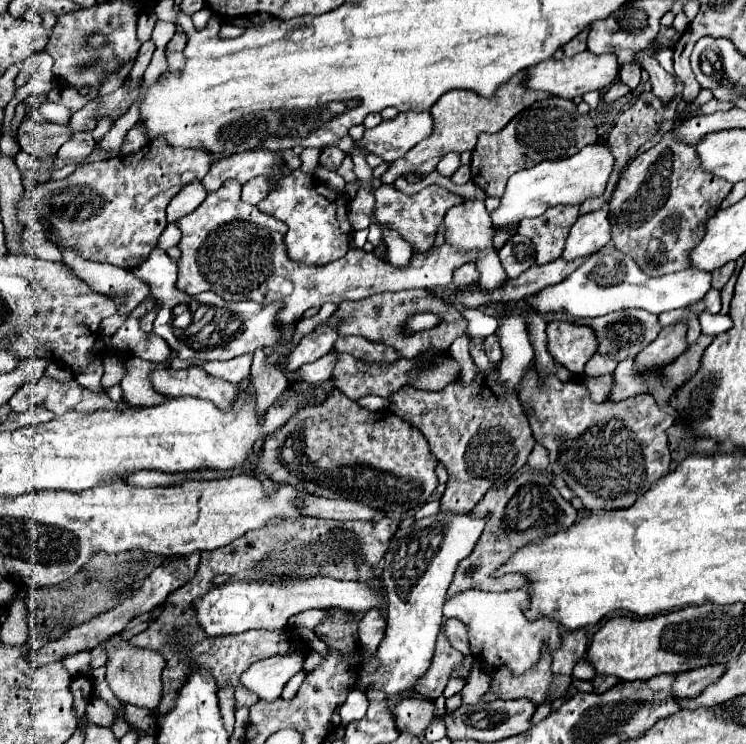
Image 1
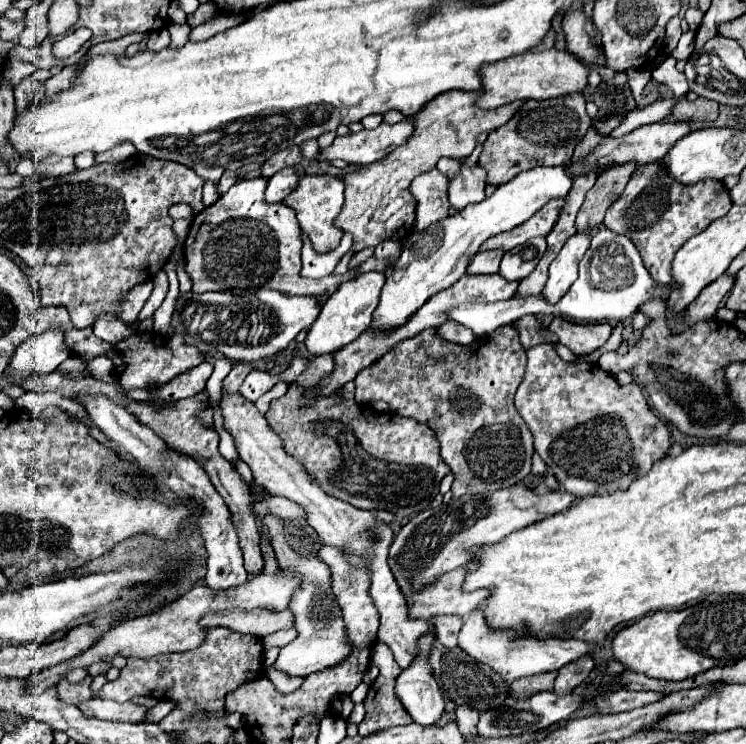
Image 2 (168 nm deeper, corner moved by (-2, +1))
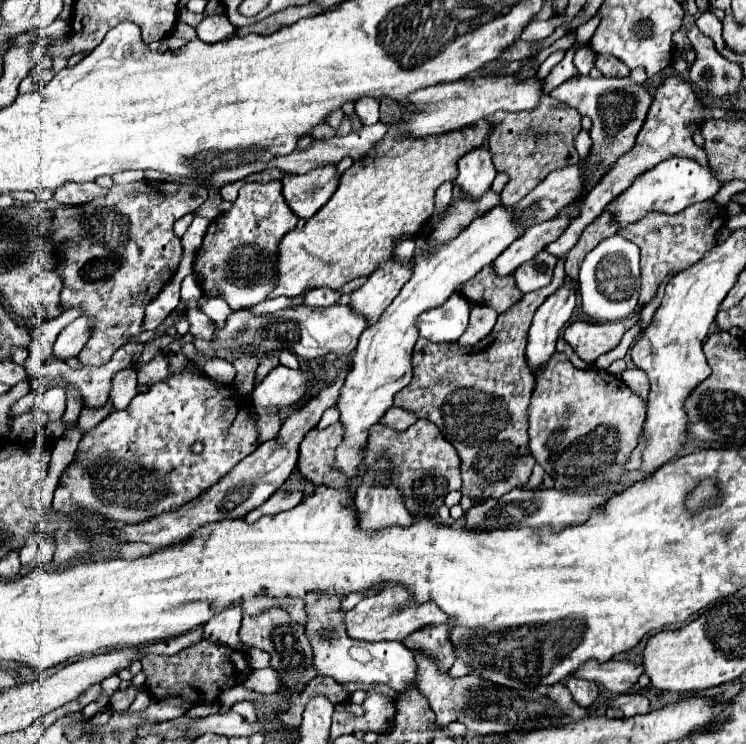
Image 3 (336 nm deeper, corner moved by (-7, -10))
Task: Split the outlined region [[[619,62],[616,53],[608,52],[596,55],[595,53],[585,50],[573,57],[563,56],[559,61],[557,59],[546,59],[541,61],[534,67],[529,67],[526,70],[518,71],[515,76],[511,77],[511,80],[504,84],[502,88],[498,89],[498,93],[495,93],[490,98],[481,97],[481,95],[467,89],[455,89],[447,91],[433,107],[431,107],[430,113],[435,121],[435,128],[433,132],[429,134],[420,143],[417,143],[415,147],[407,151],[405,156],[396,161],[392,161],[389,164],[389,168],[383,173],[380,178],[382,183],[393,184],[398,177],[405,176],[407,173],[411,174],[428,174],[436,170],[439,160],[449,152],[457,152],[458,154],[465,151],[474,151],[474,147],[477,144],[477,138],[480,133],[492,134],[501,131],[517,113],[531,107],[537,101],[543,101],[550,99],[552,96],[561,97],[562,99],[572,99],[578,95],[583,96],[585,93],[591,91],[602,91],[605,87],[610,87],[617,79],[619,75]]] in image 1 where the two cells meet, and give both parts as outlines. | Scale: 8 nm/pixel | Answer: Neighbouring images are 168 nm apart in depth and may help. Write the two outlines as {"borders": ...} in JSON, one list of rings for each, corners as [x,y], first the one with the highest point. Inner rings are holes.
{"borders":[[[[585,50],[573,57],[563,56],[559,61],[554,58],[546,59],[534,67],[529,67],[526,69],[525,86],[529,89],[547,92],[551,96],[573,100],[578,95],[583,96],[585,93],[602,91],[605,87],[610,87],[619,75],[619,67],[616,53],[608,52],[596,55]]],[[[526,70],[518,71],[511,80],[498,89],[490,98],[481,97],[481,95],[467,89],[455,89],[447,91],[433,107],[430,113],[435,121],[435,128],[420,143],[407,151],[405,156],[389,164],[389,168],[380,178],[382,183],[393,184],[398,177],[411,174],[428,174],[436,170],[439,160],[449,152],[458,154],[465,151],[474,151],[477,144],[477,138],[480,133],[492,134],[501,131],[517,113],[531,107],[537,101],[550,99],[551,94],[529,89],[525,86],[527,79]]]]}

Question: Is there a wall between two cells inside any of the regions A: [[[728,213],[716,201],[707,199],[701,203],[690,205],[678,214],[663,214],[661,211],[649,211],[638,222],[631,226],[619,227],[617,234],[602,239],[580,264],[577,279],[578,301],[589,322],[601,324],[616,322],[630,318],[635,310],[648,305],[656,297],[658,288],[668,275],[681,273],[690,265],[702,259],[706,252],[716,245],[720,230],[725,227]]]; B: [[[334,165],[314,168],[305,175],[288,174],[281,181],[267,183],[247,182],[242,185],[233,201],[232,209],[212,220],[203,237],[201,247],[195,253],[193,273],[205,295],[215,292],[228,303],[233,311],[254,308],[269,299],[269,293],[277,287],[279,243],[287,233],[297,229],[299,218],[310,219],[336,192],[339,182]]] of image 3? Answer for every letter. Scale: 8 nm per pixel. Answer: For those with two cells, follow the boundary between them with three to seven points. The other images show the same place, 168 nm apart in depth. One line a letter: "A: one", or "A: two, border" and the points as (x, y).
A: two, border (617, 234), (631, 240), (639, 249), (640, 290), (637, 301), (640, 306)
B: two, border (281, 181), (281, 194), (285, 204), (298, 218)

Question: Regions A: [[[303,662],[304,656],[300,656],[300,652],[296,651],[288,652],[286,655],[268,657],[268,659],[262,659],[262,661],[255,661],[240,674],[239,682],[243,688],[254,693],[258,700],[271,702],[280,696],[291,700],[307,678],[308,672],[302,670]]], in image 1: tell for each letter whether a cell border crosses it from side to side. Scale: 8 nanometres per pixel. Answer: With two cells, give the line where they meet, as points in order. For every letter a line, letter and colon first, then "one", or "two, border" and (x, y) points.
A: two, border (301, 670), (284, 685), (281, 691), (282, 695)

